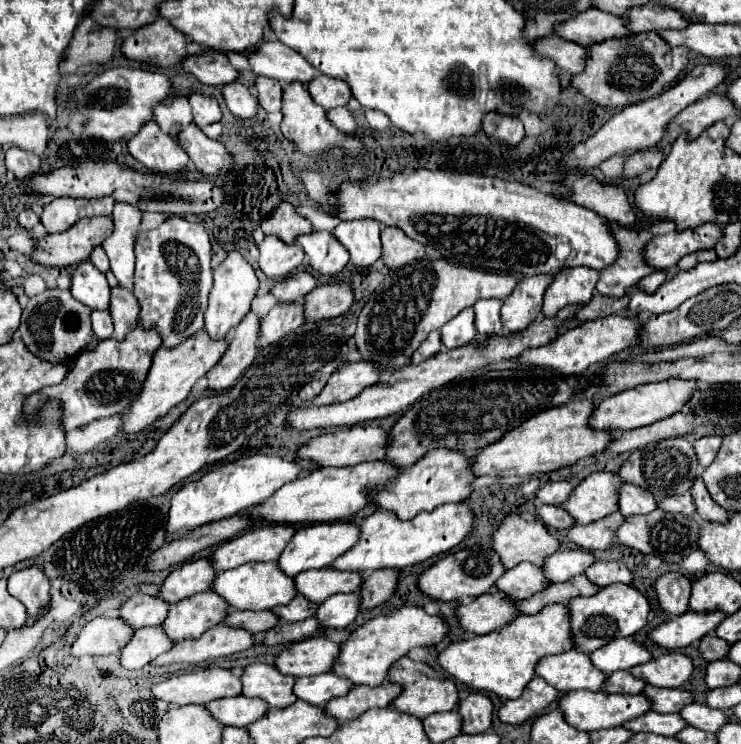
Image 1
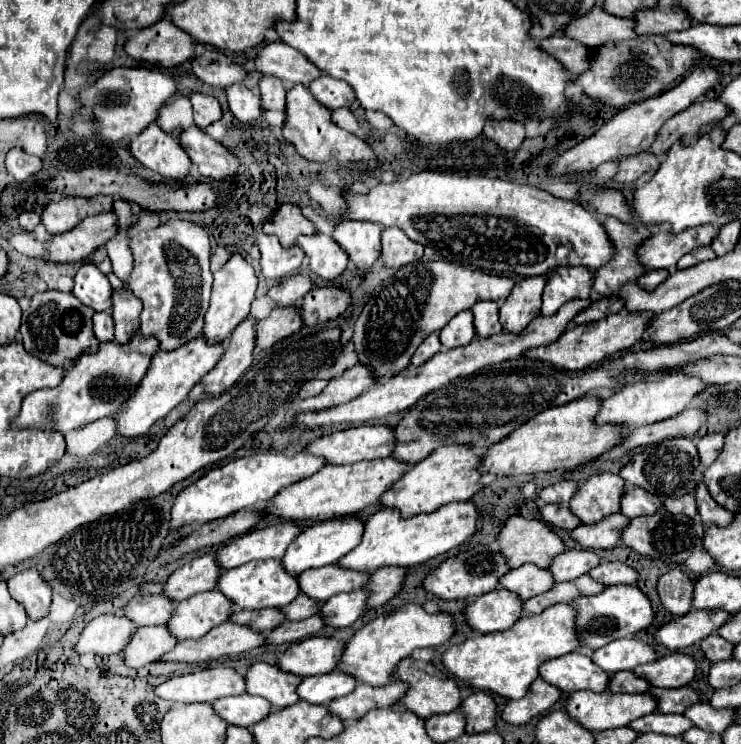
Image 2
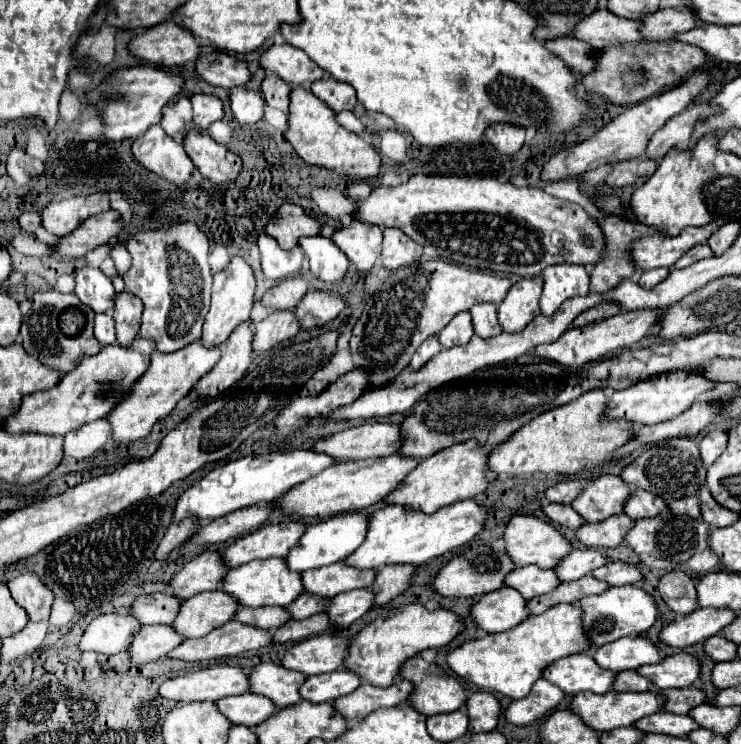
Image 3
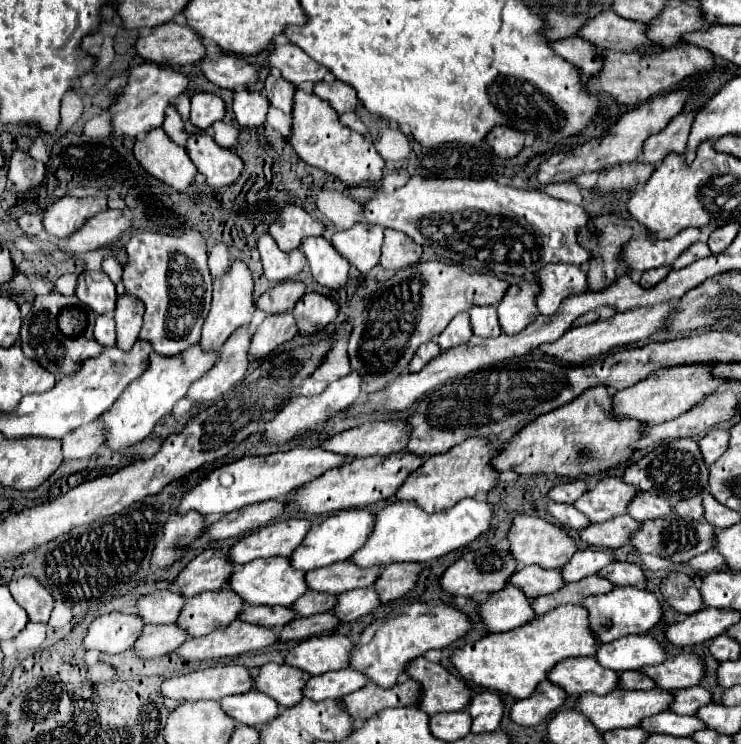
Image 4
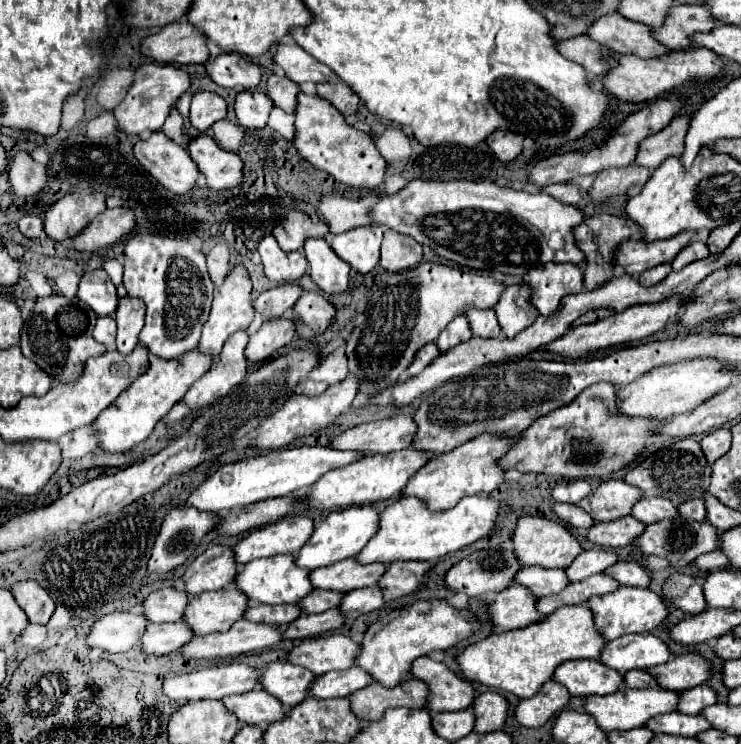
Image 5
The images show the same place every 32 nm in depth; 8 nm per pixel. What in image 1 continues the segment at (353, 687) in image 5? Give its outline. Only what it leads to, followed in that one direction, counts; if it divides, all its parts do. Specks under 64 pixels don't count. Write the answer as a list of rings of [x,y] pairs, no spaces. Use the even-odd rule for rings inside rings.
[[[324,672],[316,676],[296,678],[294,694],[308,704],[322,706],[336,696],[344,696],[344,692],[348,692],[350,688],[352,684],[348,684],[348,680],[336,676],[334,672]]]

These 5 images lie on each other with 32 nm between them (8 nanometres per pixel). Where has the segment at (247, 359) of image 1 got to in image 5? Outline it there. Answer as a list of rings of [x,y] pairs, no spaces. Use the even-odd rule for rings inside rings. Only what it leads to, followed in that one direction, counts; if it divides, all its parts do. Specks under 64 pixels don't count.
[[[240,330],[234,332],[228,338],[228,344],[224,344],[218,364],[210,368],[208,374],[204,374],[192,388],[186,392],[184,400],[188,402],[190,410],[200,410],[204,406],[216,404],[224,394],[228,394],[234,386],[238,386],[248,368],[248,360],[244,356],[248,344],[248,332]]]

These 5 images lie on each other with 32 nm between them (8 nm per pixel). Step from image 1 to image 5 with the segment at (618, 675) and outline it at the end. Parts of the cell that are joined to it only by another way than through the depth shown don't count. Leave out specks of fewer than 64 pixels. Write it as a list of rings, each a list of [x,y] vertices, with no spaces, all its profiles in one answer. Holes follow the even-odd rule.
[[[636,670],[636,672],[624,674],[624,684],[628,688],[654,688],[656,680],[646,670]]]

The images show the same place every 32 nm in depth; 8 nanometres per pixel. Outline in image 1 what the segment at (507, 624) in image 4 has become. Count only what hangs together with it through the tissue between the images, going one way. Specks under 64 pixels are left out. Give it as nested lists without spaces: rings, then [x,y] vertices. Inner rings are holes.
[[[496,590],[492,594],[486,592],[476,596],[470,602],[462,602],[456,608],[460,628],[472,634],[488,634],[508,624],[516,614],[516,602],[508,602],[508,598]]]

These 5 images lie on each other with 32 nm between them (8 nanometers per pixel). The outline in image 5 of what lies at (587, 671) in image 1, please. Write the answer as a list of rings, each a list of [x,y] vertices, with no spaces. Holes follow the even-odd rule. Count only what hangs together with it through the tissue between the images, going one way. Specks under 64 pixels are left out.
[[[568,660],[552,674],[554,682],[568,688],[572,696],[584,698],[590,694],[612,694],[622,684],[622,674],[606,668],[598,660]]]

